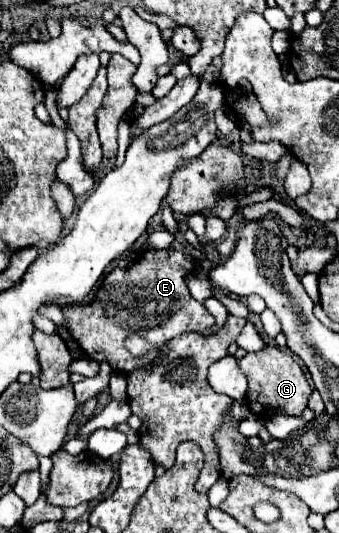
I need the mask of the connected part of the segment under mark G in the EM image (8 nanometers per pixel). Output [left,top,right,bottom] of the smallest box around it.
[238,347,312,417]

